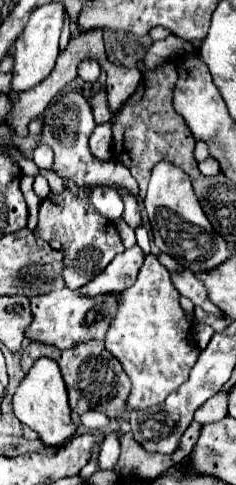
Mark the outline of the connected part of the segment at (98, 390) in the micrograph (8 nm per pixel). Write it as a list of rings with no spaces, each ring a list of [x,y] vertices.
[[[90,340],[90,342],[82,342],[70,350],[60,350],[60,348],[52,348],[48,344],[40,344],[40,342],[30,342],[20,356],[20,366],[26,372],[32,362],[40,356],[48,356],[58,360],[66,388],[68,388],[68,398],[70,398],[70,408],[76,414],[84,414],[88,410],[100,410],[104,412],[108,418],[120,418],[126,410],[126,400],[132,388],[132,382],[128,380],[128,374],[124,372],[122,364],[104,348],[102,340]]]

